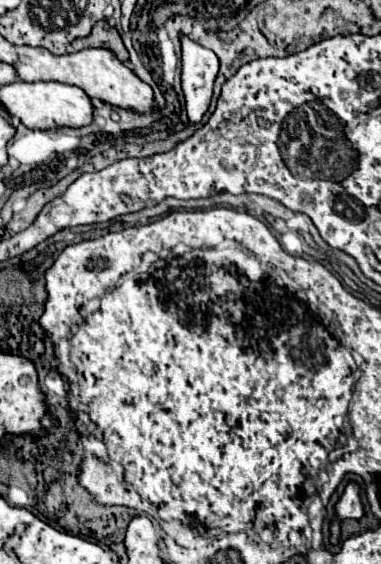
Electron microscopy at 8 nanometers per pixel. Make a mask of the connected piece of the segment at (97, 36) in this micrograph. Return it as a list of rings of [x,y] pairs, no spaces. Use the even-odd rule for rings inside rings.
[[[98,21],[88,37],[72,41],[72,49],[74,51],[82,51],[82,49],[90,49],[90,47],[110,49],[110,51],[116,53],[116,57],[122,63],[128,63],[128,51],[126,51],[126,47],[122,43],[120,33],[114,27],[110,27],[106,21]]]

